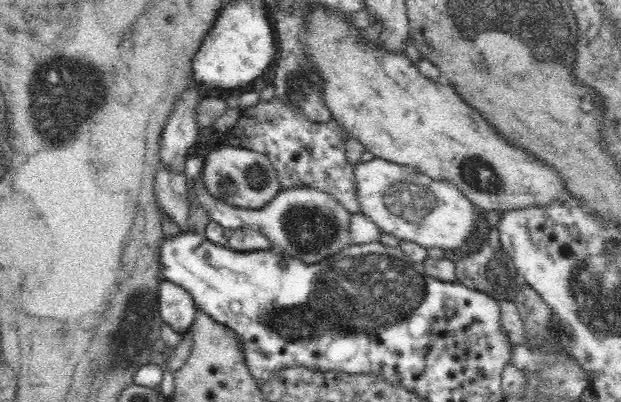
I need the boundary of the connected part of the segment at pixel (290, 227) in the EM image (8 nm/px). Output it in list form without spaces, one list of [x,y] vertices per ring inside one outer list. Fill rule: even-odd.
[[[202,177],[194,181],[196,194],[200,206],[207,209],[208,217],[222,227],[233,230],[250,227],[272,242],[272,248],[289,253],[306,264],[314,264],[324,257],[332,257],[342,251],[348,244],[352,244],[349,223],[352,213],[338,204],[330,193],[310,187],[294,187],[282,190],[262,209],[253,210],[232,206],[220,199],[215,199],[205,187]]]

